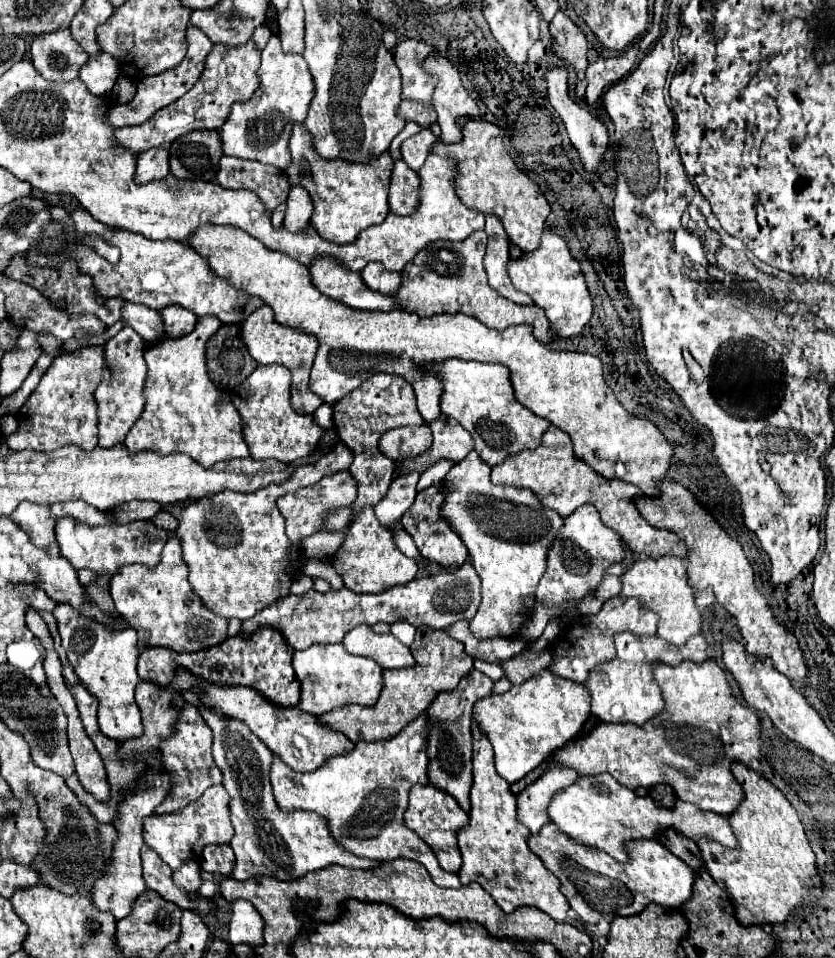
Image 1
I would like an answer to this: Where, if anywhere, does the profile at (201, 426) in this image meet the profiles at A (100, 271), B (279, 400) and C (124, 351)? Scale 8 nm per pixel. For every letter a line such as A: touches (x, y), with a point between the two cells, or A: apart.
A: touches (212, 317)
B: touches (241, 422)
C: touches (142, 393)

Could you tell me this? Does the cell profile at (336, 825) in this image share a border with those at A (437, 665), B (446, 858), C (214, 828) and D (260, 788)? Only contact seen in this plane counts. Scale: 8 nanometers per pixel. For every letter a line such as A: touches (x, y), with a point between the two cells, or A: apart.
A: touches (394, 734)
B: touches (419, 836)
C: apart
D: touches (317, 814)

